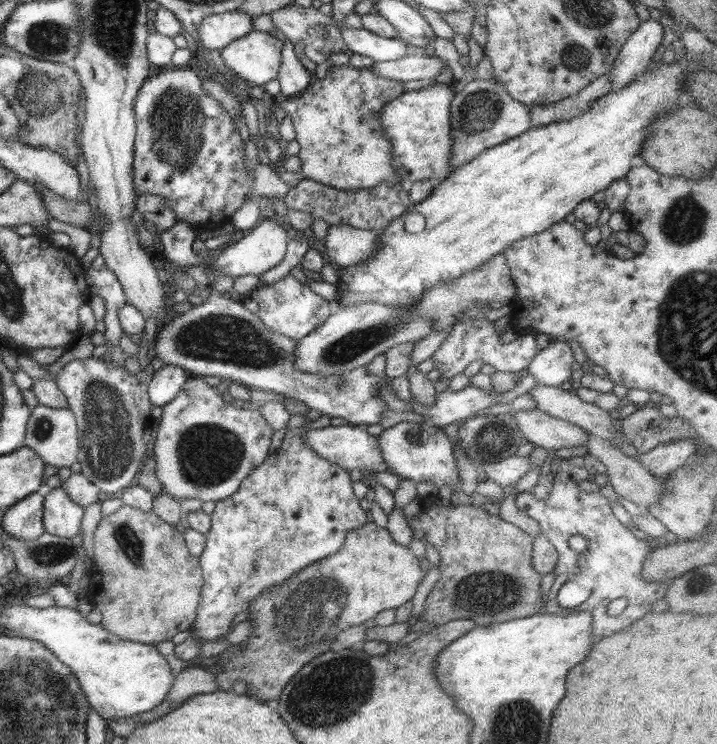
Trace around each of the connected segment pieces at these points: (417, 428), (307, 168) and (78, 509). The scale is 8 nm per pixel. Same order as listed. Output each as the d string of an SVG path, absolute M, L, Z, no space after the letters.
M401 421L375 436L379 445L380 455L390 473L399 479L413 483L430 481L439 488L447 485L452 492L459 491L459 471L456 469L451 443L445 430L433 426L429 422L414 424Z
M348 63L330 66L324 76L315 78L298 96L277 99L275 105L289 116L295 131L295 142L300 146L298 159L302 178L345 191L374 188L381 181L402 184L391 166L391 143L378 123L379 109L403 93L402 84L403 82L381 78L368 68L359 69Z
M61 488L49 489L42 502L42 525L45 532L70 539L81 532L79 524L84 508L75 504Z

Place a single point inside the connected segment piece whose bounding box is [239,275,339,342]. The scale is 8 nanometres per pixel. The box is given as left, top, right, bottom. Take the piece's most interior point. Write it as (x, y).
(289, 308)

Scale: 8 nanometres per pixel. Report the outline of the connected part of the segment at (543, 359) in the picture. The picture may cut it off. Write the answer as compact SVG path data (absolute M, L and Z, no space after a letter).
M550 340L547 347L537 351L526 368L537 385L559 387L569 380L573 361L567 342Z

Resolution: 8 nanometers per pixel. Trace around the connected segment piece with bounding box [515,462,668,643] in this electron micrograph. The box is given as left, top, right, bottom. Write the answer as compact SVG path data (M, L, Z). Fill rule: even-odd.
M571 463L560 464L559 473L555 474L552 493L547 499L537 500L532 492L524 491L516 495L515 504L520 514L527 514L538 522L539 534L554 546L557 553L552 570L553 583L544 605L545 613L565 616L573 612L588 612L592 616L590 635L595 643L649 612L651 604L663 598L668 582L642 580L642 560L652 550L649 539L617 521L611 513L608 499L603 495L599 495L597 491L579 489L571 478L574 471ZM575 534L587 541L587 548L583 552L576 553L567 546L567 540ZM564 582L575 582L579 588L589 590L587 600L574 609L559 608L556 594ZM615 598L625 598L628 603L618 616L608 616L605 614L606 606Z

